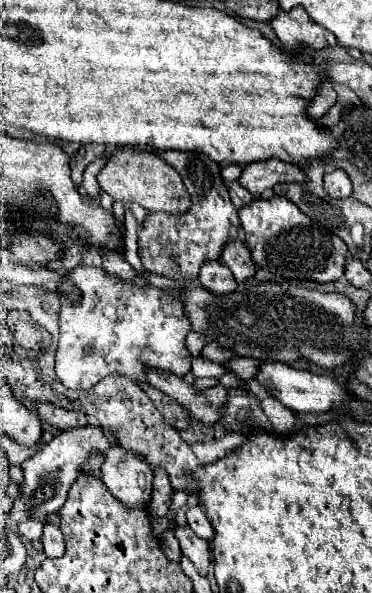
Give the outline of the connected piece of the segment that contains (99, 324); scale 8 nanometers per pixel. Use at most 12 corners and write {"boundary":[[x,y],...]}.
{"boundary":[[102,267],[68,279],[54,371],[84,391],[108,375],[190,373],[180,299]]}

